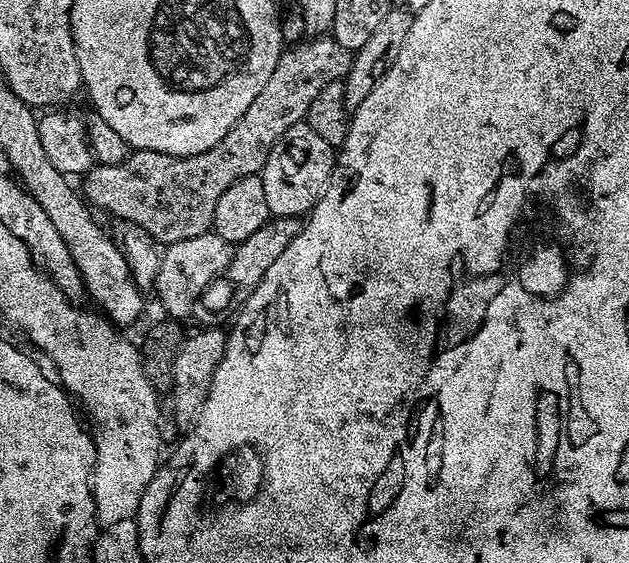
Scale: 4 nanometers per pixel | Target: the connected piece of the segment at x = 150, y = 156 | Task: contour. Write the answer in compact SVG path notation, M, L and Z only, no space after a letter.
M311 37L288 46L279 56L277 69L273 69L273 77L269 77L265 89L257 93L253 105L245 109L245 113L236 121L233 129L229 129L229 133L225 133L223 140L213 145L213 149L196 155L166 155L156 151L132 150L125 163L117 165L100 163L92 166L81 179L82 198L92 208L100 207L101 210L108 211L113 218L131 223L127 225L142 231L159 245L185 241L189 237L197 237L212 230L217 201L221 201L221 193L225 193L225 189L229 189L233 181L241 181L241 177L259 175L262 172L265 161L269 161L273 145L277 145L277 141L293 125L306 120L309 105L317 101L321 89L325 89L327 83L342 80L346 76L347 70L351 68L352 58L352 52L337 45L337 41L330 37Z

